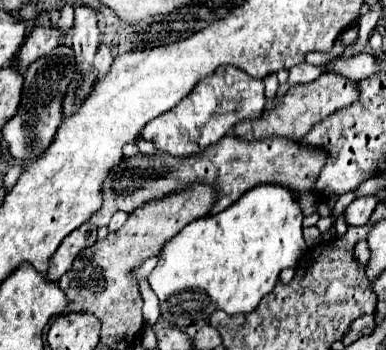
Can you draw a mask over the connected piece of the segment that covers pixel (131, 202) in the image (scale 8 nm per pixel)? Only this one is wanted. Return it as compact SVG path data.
M223 136L215 146L207 146L207 150L199 154L191 154L187 158L171 156L167 152L153 152L153 154L137 154L125 158L103 184L103 206L91 216L91 224L101 228L107 226L111 216L121 210L131 214L133 210L145 206L151 200L165 198L167 194L185 190L193 182L205 182L215 188L217 200L209 214L217 214L237 202L247 190L261 186L261 184L277 184L291 192L307 192L313 188L319 170L327 156L321 150L305 148L299 142L287 138L267 138L259 142L239 140L235 136Z

